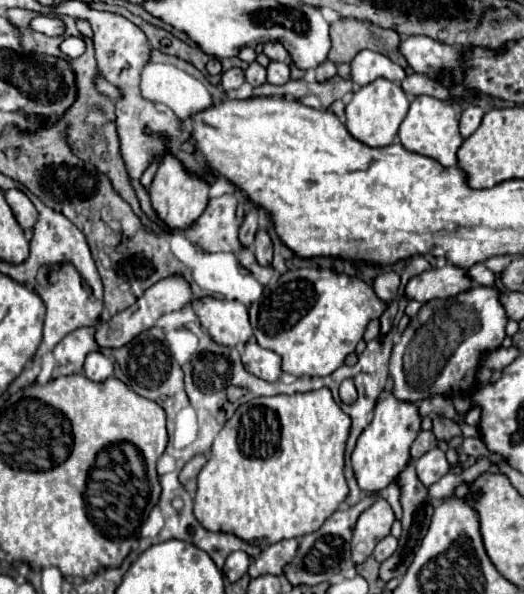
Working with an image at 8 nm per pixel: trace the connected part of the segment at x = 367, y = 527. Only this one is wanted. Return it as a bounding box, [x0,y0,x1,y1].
[351,499,393,565]

